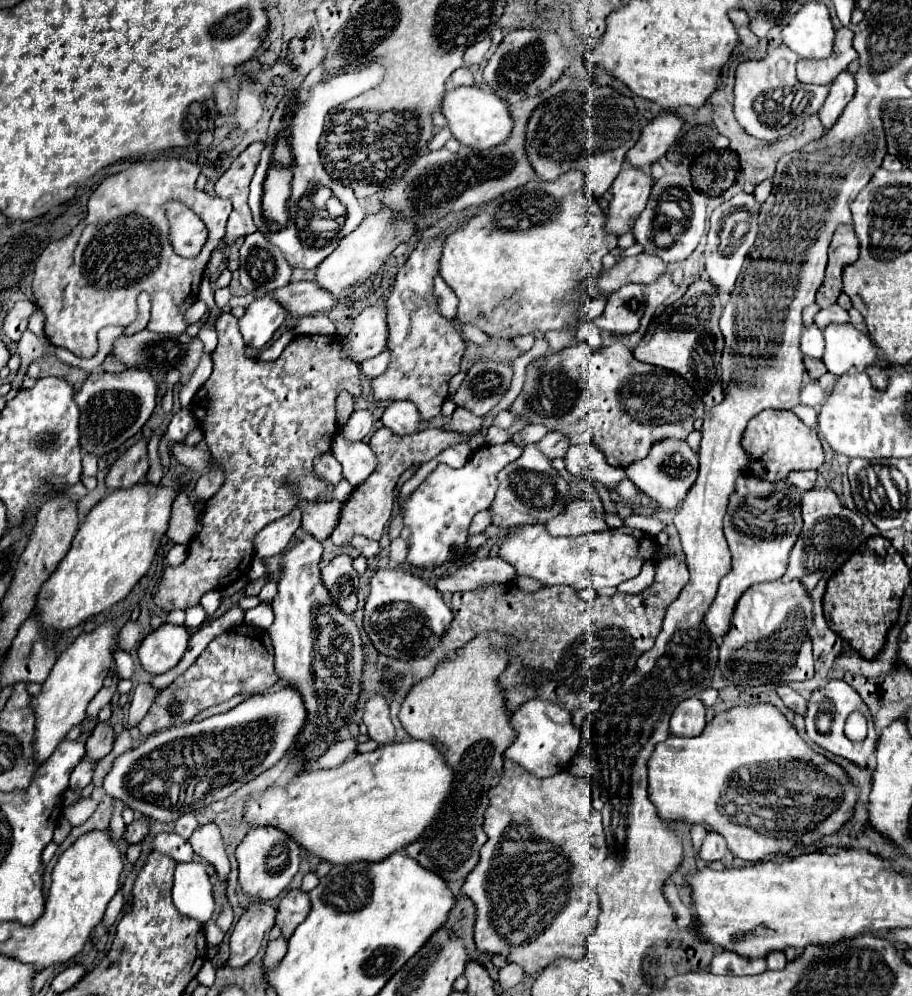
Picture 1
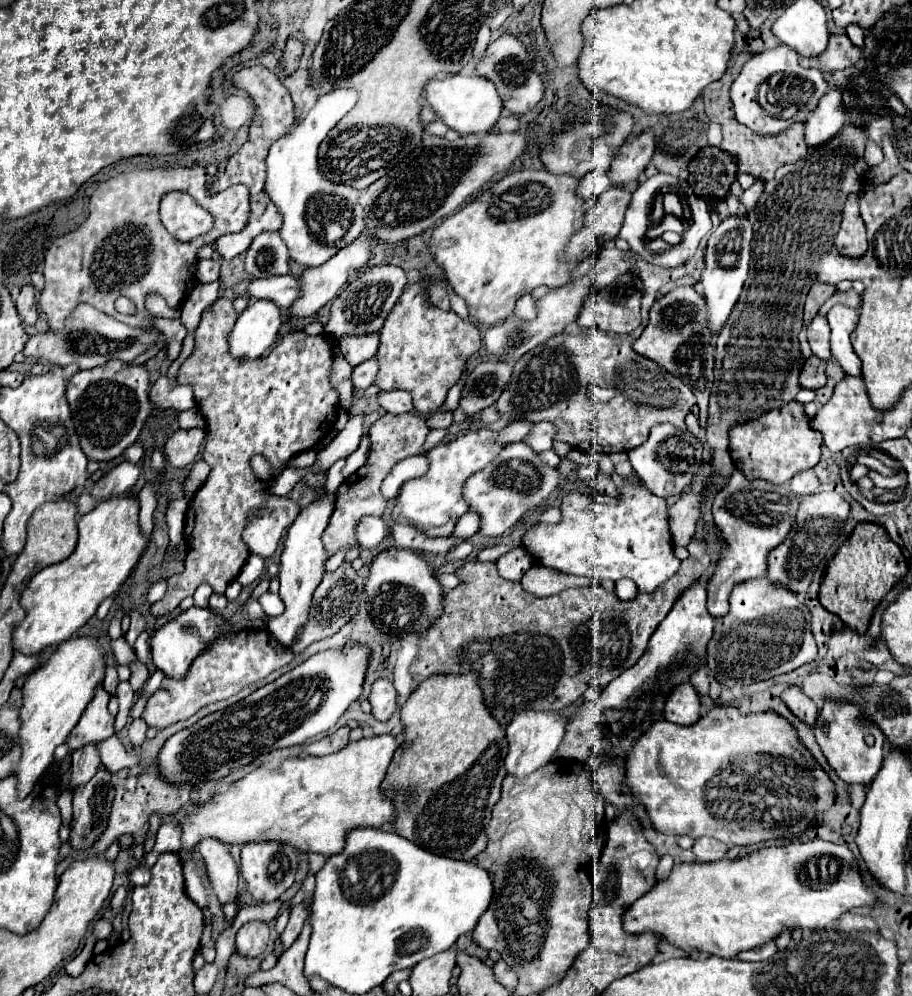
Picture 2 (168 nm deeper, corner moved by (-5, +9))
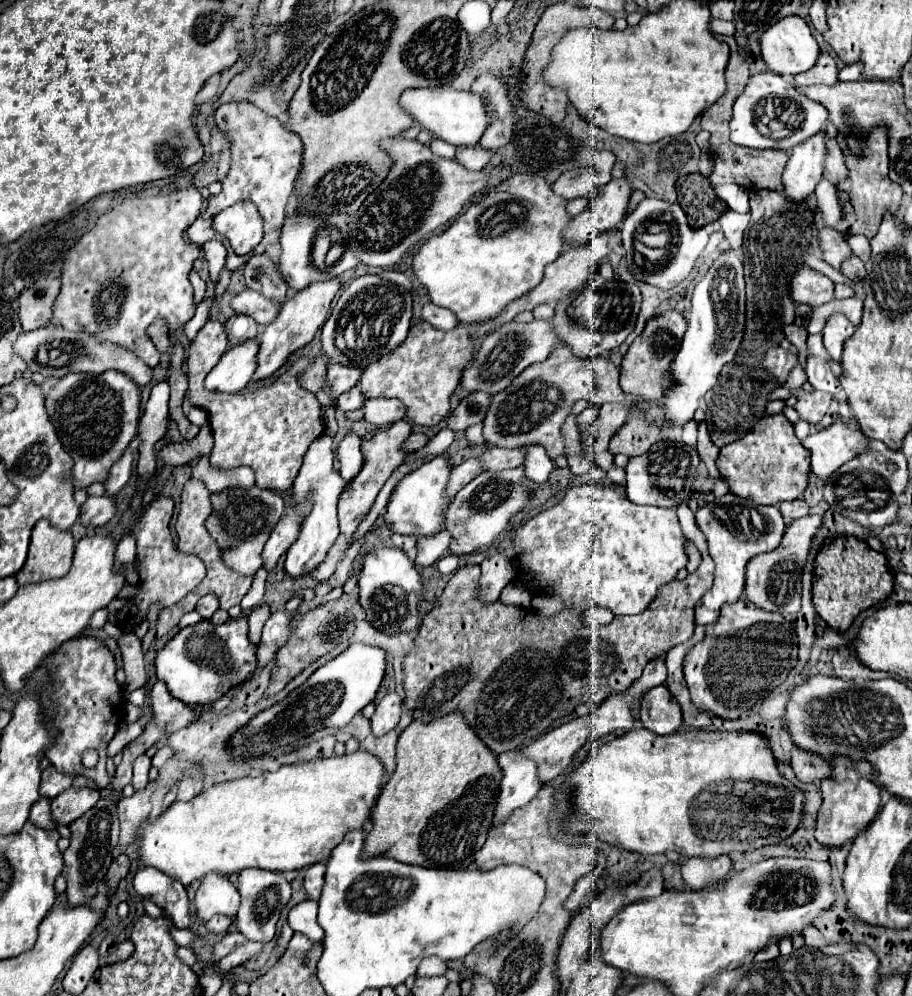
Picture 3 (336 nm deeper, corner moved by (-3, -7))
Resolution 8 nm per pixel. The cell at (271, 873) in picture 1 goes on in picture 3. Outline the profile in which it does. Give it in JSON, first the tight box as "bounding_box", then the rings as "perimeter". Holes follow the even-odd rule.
{"bounding_box":[237,868,291,942],"perimeter":[[[247,868],[239,872],[237,890],[241,894],[241,906],[237,912],[237,928],[241,934],[249,936],[249,940],[269,942],[275,936],[275,924],[279,920],[281,910],[291,898],[291,886],[285,880],[283,872],[269,872],[259,868]]]}

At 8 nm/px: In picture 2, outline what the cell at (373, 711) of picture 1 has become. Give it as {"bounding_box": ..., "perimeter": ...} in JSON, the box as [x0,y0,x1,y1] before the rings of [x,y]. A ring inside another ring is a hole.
{"bounding_box":[369,678,397,722],"perimeter":[[[379,678],[373,688],[371,688],[371,696],[369,696],[369,702],[373,706],[373,716],[381,722],[389,720],[391,714],[397,710],[397,692],[395,692],[395,686],[393,682],[385,680],[385,678]]]}

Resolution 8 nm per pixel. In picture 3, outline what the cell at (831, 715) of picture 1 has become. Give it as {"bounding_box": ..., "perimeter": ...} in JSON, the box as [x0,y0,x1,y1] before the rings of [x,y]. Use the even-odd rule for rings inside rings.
{"bounding_box":[817,756,883,848],"perimeter":[[[845,756],[833,758],[829,778],[821,780],[823,804],[817,816],[817,840],[821,844],[827,844],[831,848],[845,846],[873,822],[881,808],[883,788],[869,776],[877,776],[877,772],[867,760],[859,760],[857,764],[853,764],[853,760],[845,760]]]}

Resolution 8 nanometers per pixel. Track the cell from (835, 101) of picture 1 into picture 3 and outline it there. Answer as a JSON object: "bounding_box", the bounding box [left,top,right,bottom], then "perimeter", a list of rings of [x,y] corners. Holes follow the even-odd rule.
{"bounding_box":[783,132,827,200],"perimeter":[[[817,132],[817,136],[811,136],[809,140],[797,144],[797,148],[791,150],[789,162],[783,172],[785,194],[791,200],[805,200],[823,178],[823,168],[827,160],[825,140],[827,134]]]}

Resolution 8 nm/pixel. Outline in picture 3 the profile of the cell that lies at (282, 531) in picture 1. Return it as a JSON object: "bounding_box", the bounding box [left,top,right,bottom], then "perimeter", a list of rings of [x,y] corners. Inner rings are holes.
{"bounding_box":[207,486,285,576],"perimeter":[[[253,486],[249,490],[229,488],[223,494],[211,496],[211,500],[213,500],[213,514],[207,520],[207,530],[215,538],[215,542],[223,548],[225,564],[239,574],[253,576],[259,568],[265,566],[265,560],[261,556],[263,546],[269,538],[269,532],[285,512],[281,496],[271,490],[261,490]]]}

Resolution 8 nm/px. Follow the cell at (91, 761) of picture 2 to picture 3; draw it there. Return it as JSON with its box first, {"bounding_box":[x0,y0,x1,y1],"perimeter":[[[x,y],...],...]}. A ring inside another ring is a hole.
{"bounding_box":[51,788,99,826],"perimeter":[[[67,788],[51,802],[51,814],[57,824],[69,826],[73,820],[83,816],[99,800],[99,790],[91,788]]]}

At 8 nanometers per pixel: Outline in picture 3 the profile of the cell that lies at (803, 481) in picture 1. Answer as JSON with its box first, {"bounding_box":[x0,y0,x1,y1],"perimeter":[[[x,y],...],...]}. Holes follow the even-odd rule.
{"bounding_box":[779,498,809,522],"perimeter":[[[801,498],[789,500],[789,502],[781,502],[781,504],[779,504],[779,510],[781,510],[781,514],[783,514],[783,518],[785,518],[787,522],[809,514],[809,506],[807,506],[807,502],[801,500]]]}

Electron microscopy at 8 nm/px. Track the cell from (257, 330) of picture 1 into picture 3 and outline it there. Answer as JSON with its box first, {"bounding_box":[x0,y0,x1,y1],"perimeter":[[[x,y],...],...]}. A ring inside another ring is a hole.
{"bounding_box":[205,340,257,394],"perimeter":[[[247,340],[245,344],[229,348],[229,352],[225,352],[217,366],[207,374],[205,388],[229,394],[243,390],[257,370],[257,352],[257,340]]]}

